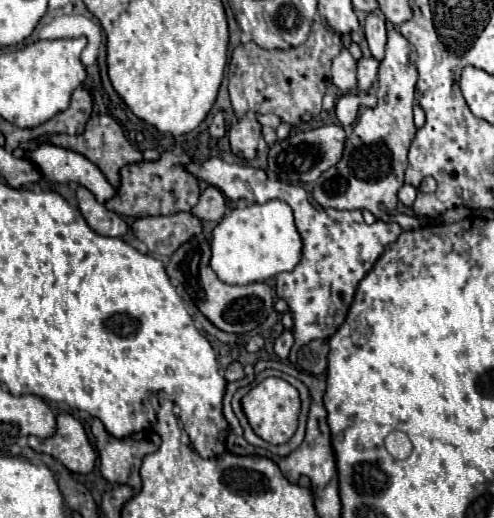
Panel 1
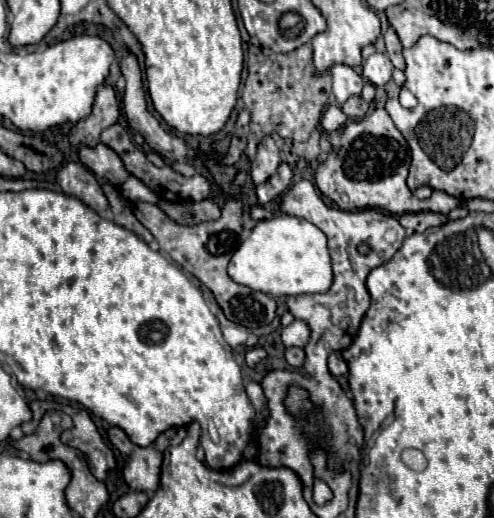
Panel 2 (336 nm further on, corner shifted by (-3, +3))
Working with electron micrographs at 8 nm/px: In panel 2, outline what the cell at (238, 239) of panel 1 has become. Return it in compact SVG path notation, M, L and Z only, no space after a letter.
M290 214L262 220L232 256L228 274L234 282L270 296L328 292L332 286L332 264L326 234L312 222Z

